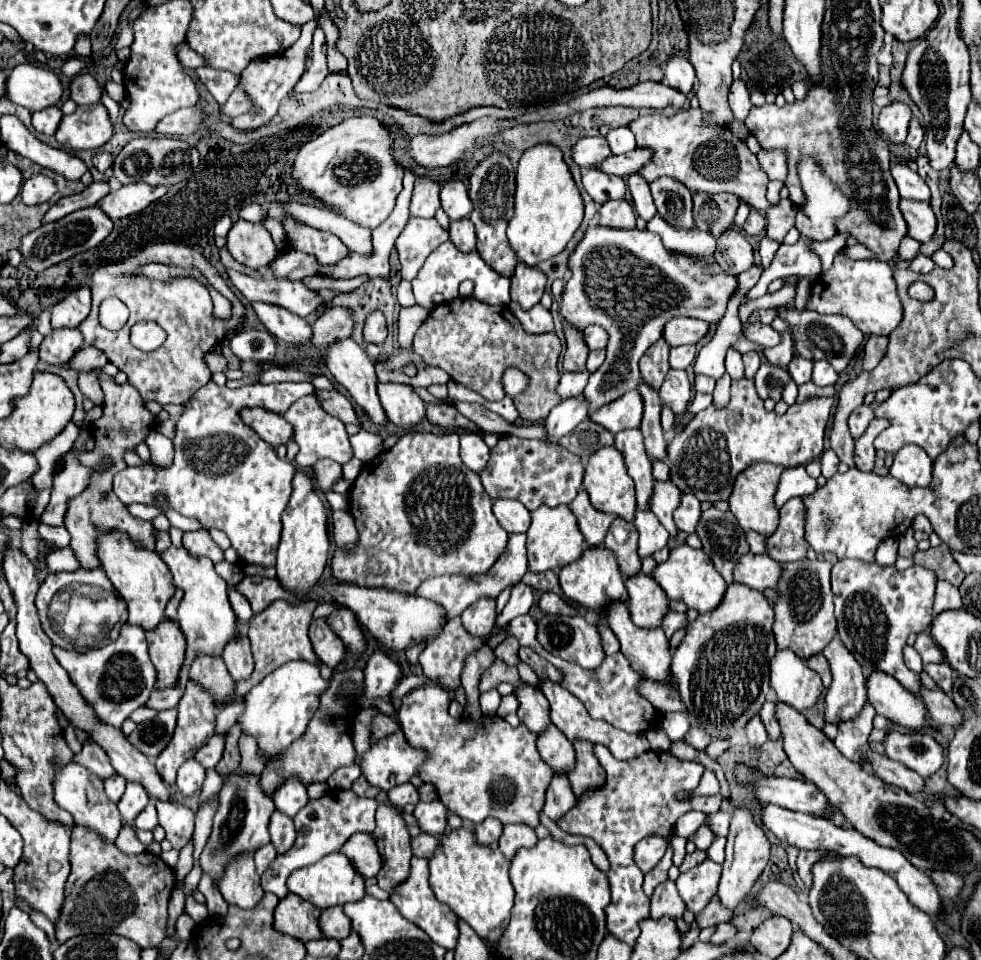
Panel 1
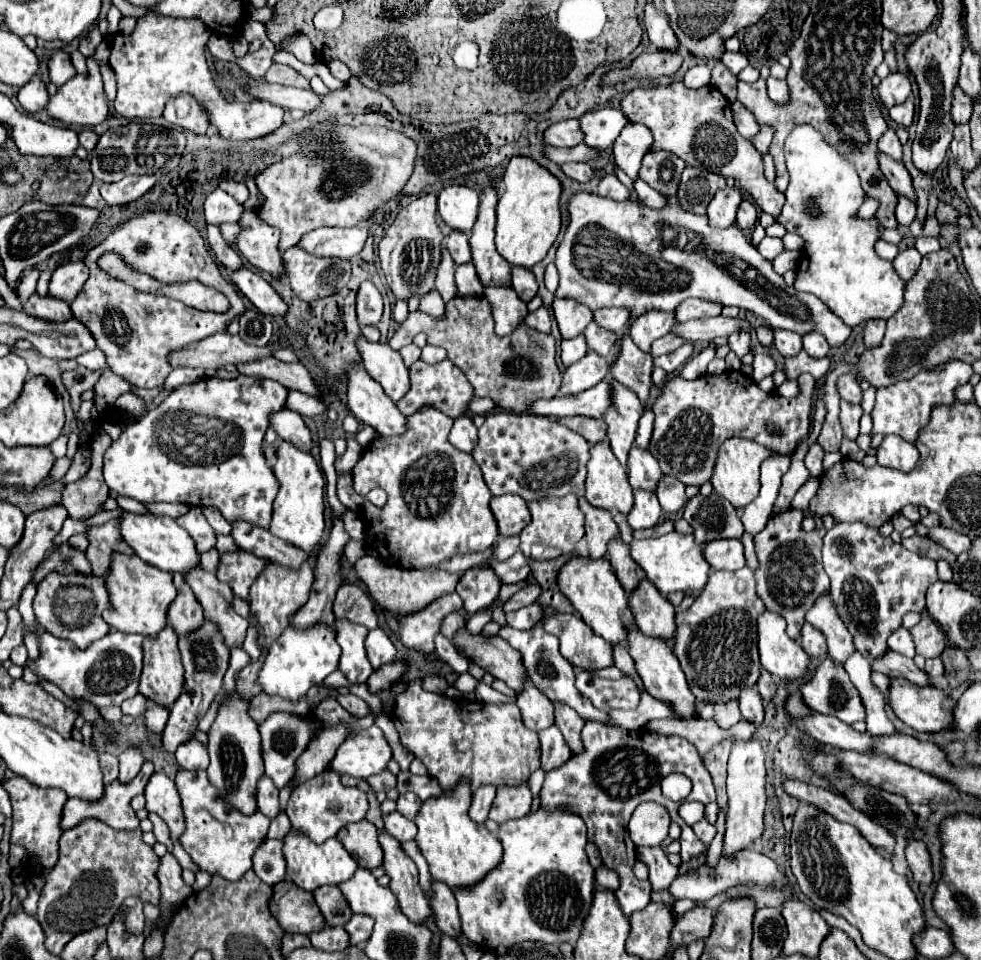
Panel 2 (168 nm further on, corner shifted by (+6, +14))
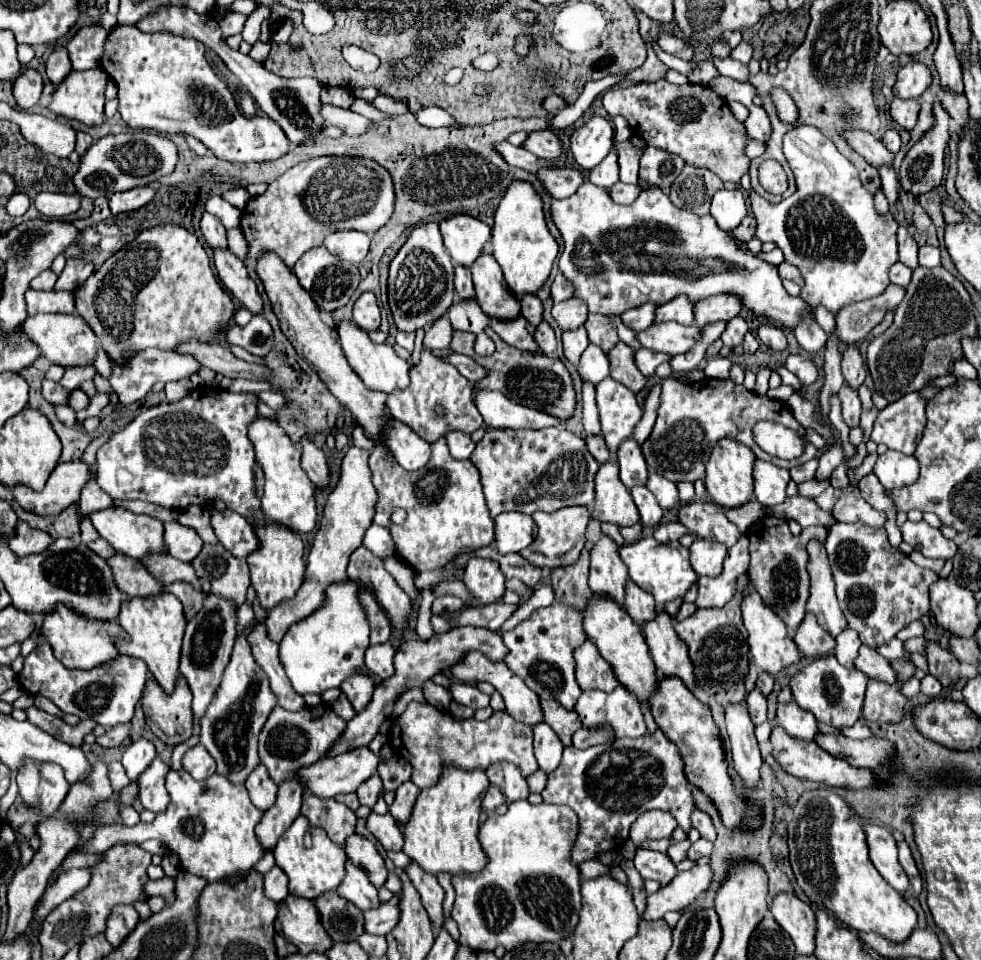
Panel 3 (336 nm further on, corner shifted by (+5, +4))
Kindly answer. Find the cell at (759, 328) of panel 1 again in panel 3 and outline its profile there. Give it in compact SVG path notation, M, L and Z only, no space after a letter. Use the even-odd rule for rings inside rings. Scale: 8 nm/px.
M668 321L660 325L650 325L646 331L638 333L636 337L640 339L642 347L652 349L652 351L662 351L670 355L680 355L690 351L698 341L700 341L700 327L684 327L680 323ZM662 347L662 349L656 349Z

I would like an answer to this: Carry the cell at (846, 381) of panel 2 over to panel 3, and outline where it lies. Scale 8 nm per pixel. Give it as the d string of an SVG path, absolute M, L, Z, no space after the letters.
M850 345L844 353L844 359L842 359L842 375L844 375L844 383L852 389L858 389L862 383L864 383L864 377L866 377L866 367L864 367L864 361L858 353L858 347Z

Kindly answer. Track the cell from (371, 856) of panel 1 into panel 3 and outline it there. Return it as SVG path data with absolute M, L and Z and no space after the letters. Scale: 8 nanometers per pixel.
M350 835L350 839L346 839L344 851L346 851L346 857L352 861L352 865L358 865L368 875L374 887L380 889L384 885L388 871L384 867L384 859L380 857L376 845L370 839L362 835Z

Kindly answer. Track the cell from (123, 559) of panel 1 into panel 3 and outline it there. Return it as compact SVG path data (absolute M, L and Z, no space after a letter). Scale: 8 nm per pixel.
M168 591L158 593L158 595L148 595L148 597L132 597L122 603L118 621L120 621L122 629L126 631L126 637L114 639L118 651L144 659L150 675L166 691L172 691L176 679L180 677L178 659L180 659L180 645L182 645L182 635L184 635L184 627L186 627L180 599Z

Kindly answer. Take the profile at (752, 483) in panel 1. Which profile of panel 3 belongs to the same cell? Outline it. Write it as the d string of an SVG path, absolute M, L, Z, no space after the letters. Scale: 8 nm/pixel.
M732 439L718 441L706 465L706 479L704 479L710 499L724 509L736 509L752 501L754 499L754 479L752 479L754 461L756 461L756 455L746 445Z

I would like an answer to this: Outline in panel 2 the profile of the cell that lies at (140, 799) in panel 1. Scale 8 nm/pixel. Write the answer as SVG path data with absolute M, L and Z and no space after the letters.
M127 747L121 755L119 755L119 781L131 781L137 773L139 773L139 769L141 769L141 765L145 763L145 757L143 757L143 753L141 753L141 749L139 747Z

